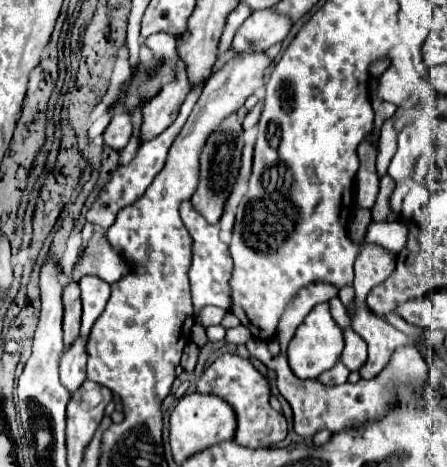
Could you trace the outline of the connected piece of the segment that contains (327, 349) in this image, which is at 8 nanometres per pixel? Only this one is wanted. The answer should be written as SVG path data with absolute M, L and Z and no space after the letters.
M317 304L307 314L307 318L303 320L303 324L297 328L293 340L289 342L287 360L289 360L289 366L291 366L291 370L293 370L295 376L313 380L319 374L323 374L325 370L329 370L331 366L335 366L337 358L341 356L341 350L343 350L343 332L335 324L335 320L331 318L329 304Z

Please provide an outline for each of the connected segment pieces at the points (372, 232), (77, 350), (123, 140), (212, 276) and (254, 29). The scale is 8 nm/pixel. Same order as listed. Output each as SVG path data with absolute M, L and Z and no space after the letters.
M401 220L389 222L389 224L371 224L367 230L365 242L375 242L387 250L401 252L405 246L405 236L407 236L407 228L405 228L405 222Z
M81 336L71 344L71 348L65 350L61 362L59 362L59 372L61 372L61 384L67 390L77 390L79 384L85 380L85 364L87 364L87 340Z
M117 112L103 132L103 142L105 142L107 148L111 148L115 152L121 152L127 146L129 138L131 138L131 132L133 132L131 116L127 112Z
M189 200L179 206L179 212L181 212L181 218L185 220L185 226L187 226L191 238L193 238L189 282L191 282L191 296L193 296L195 314L207 304L215 304L215 306L221 306L223 310L227 310L227 304L231 304L229 280L231 280L231 268L233 268L229 246L221 242L219 228L209 224L207 220L203 220L203 216L193 208L193 204Z
M271 8L255 10L237 30L233 38L235 52L251 52L251 50L267 50L273 44L285 40L293 26L289 16L283 16Z

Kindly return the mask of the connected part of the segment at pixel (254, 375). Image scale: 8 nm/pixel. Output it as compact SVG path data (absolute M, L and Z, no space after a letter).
M223 354L217 358L199 378L197 392L203 394L217 394L219 398L227 400L237 412L237 432L235 442L249 448L259 446L273 446L287 436L287 420L283 414L275 412L269 404L271 398L271 384L269 380L247 360L237 354Z

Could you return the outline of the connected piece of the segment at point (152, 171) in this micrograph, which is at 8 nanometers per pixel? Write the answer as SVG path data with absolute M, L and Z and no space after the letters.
M204 83L199 84L199 86L196 86L189 92L187 98L183 102L183 106L181 106L181 112L179 112L177 120L175 120L163 134L159 134L157 138L145 142L145 144L137 150L135 158L133 158L129 164L119 166L119 168L111 174L111 180L101 188L99 196L95 198L93 206L91 206L89 212L87 212L87 222L89 222L89 224L93 224L95 228L101 228L101 230L107 230L107 228L115 222L115 216L117 216L117 212L119 212L121 208L133 204L137 198L141 198L141 196L145 194L145 190L149 188L149 184L151 184L151 182L155 180L155 176L163 170L163 164L165 164L165 160L167 160L169 146L171 146L171 142L175 140L175 136L179 134L179 130L183 128L183 124L185 124L187 116L191 114L191 110L193 110L193 107L199 99L204 85Z

